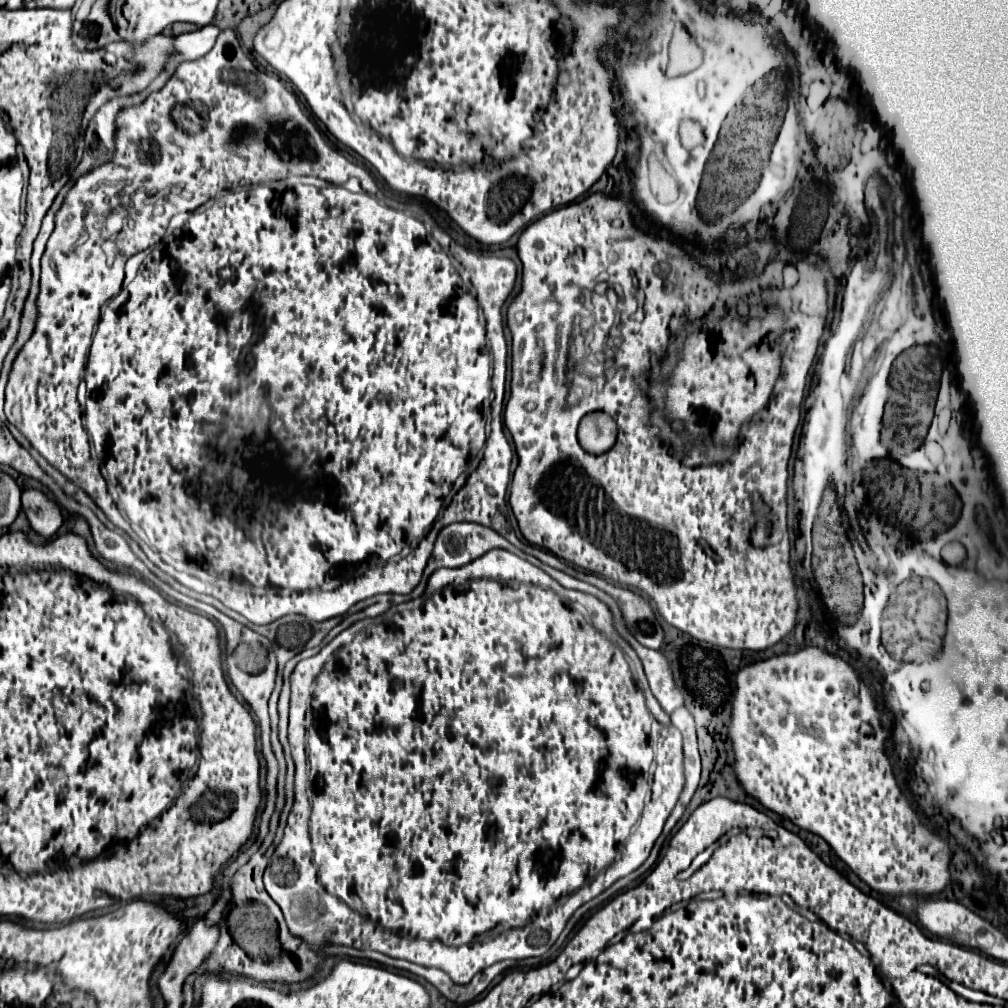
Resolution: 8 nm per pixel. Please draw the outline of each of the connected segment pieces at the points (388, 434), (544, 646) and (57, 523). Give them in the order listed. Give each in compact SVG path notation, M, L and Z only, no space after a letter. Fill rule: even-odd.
M222 30L220 36L218 36L218 40L216 40L216 46L214 46L204 58L200 58L200 60L192 60L192 62L182 62L182 64L178 66L176 74L168 80L168 84L166 84L160 92L150 94L150 96L146 98L144 104L140 104L140 106L136 106L136 108L124 108L124 110L118 114L118 118L116 118L116 152L114 152L114 160L108 162L108 164L102 164L102 166L94 168L94 170L88 172L88 174L84 174L84 176L72 186L72 190L68 192L68 196L66 196L64 204L62 204L62 208L60 208L58 214L56 214L56 228L54 228L54 232L52 232L52 236L50 236L50 240L48 240L48 246L46 246L46 250L44 250L44 256L42 256L42 260L40 260L40 266L42 266L42 272L40 272L40 294L38 294L38 298L36 298L38 320L36 320L36 328L34 328L32 336L28 338L28 342L24 344L24 348L18 352L18 356L16 356L14 362L12 362L12 370L10 370L10 374L8 374L8 384L6 384L4 414L6 414L8 422L14 424L14 426L16 426L16 428L30 440L30 444L32 444L32 446L34 446L34 448L36 448L36 450L38 450L38 452L40 452L40 454L42 454L54 468L58 468L64 476L68 476L72 482L76 482L82 490L86 490L86 492L94 498L96 505L106 514L116 528L118 528L116 532L123 536L126 542L128 542L128 538L134 540L134 542L140 546L140 550L145 552L144 556L146 556L146 558L148 558L146 555L148 554L146 548L156 548L156 550L158 550L158 554L160 554L162 558L154 558L154 560L148 558L148 562L154 564L154 566L158 566L158 569L160 569L161 572L164 570L164 572L170 576L166 576L163 573L158 573L157 575L154 574L154 576L158 576L162 582L166 582L170 588L174 588L176 592L180 591L179 583L183 585L190 584L194 578L198 578L198 580L202 580L202 582L208 582L210 586L206 586L206 592L198 592L198 590L202 590L202 586L196 588L194 591L200 594L212 595L212 592L214 592L212 586L216 586L216 592L214 592L214 596L212 597L222 600L228 608L240 612L242 616L246 616L246 618L248 618L250 622L254 622L254 624L270 624L270 622L274 622L274 620L278 620L278 618L282 618L282 616L286 616L286 614L304 614L304 616L308 616L308 618L312 618L312 620L322 622L322 620L328 620L328 618L346 614L350 606L354 606L356 602L360 602L360 600L364 600L364 598L376 596L376 594L384 594L384 592L388 592L388 594L410 594L410 592L416 588L416 584L420 582L420 578L422 578L424 566L426 566L426 562L428 562L428 558L430 558L430 554L432 554L435 540L439 531L444 527L444 524L452 524L452 522L478 522L478 524L482 524L482 526L494 528L494 530L500 532L506 540L510 540L516 548L520 548L520 550L524 550L524 552L536 556L536 558L542 560L544 564L554 566L554 568L558 568L558 570L562 570L562 572L566 572L566 574L570 574L570 576L574 576L574 578L578 578L578 580L590 582L590 584L598 586L600 590L608 592L610 596L614 596L616 602L620 604L620 610L622 610L624 618L626 618L628 630L636 636L636 640L638 640L640 644L652 648L652 650L660 650L660 646L662 646L662 642L664 642L664 630L662 630L662 626L660 626L660 622L658 622L658 618L656 618L652 606L650 606L642 596L634 594L634 592L628 590L628 588L614 586L614 584L606 582L606 580L600 578L600 576L594 576L594 574L590 574L590 572L578 570L578 568L566 564L564 560L556 558L554 554L550 554L550 552L546 552L546 550L542 550L542 548L524 544L524 542L520 542L520 540L516 538L514 530L506 530L506 528L508 528L508 520L506 520L506 512L508 512L508 506L506 506L506 490L508 490L508 482L510 482L512 448L510 448L510 444L508 444L508 440L506 440L503 431L502 415L504 410L508 345L506 338L504 338L504 330L502 330L502 314L500 314L500 310L502 310L504 300L510 296L510 292L512 292L512 288L514 288L514 282L516 282L516 264L514 264L512 260L508 260L508 258L496 258L496 256L480 254L480 252L476 250L459 244L445 229L434 221L429 211L420 203L401 201L391 196L385 196L385 193L379 188L373 176L361 163L348 160L342 152L330 148L330 146L324 142L324 138L322 138L322 134L318 132L316 124L314 124L314 122L300 110L296 96L284 88L284 84L278 80L278 76L268 76L268 74L260 72L260 70L252 64L252 60L248 58L248 54L242 50L242 46L240 46L240 42L238 42L234 30ZM192 100L200 100L200 102L208 108L208 120L204 122L204 128L202 128L200 132L196 132L196 134L190 134L190 132L178 128L178 126L174 124L174 118L172 118L172 110L176 108L176 104L192 102ZM242 130L248 130L250 136L244 136ZM134 178L142 178L142 180L150 180L150 178L152 178L153 183L156 183L156 179L158 180L158 184L156 184L156 186L158 186L158 188L156 188L156 190L158 190L157 197L163 198L159 198L158 201L154 203L154 207L156 206L156 212L164 212L164 210L166 210L166 212L164 212L164 222L166 222L166 226L164 226L164 236L160 238L160 242L154 242L152 246L144 248L149 249L160 244L158 250L150 252L146 257L140 266L140 272L124 272L122 266L118 266L118 264L114 264L114 262L108 262L108 260L114 260L114 258L120 260L120 258L118 258L118 254L112 256L112 258L104 254L104 250L102 250L102 242L104 242L104 238L102 238L102 234L100 234L101 228L98 223L100 223L100 220L104 220L101 219L103 216L105 217L109 215L109 209L117 208L121 205L121 203L110 203L110 200L112 199L112 190L118 190L118 192L120 192L120 188L124 188L124 182L128 184L128 182L132 182ZM166 188L169 190L168 194L159 196L158 194L162 192L162 190L166 190ZM180 214L183 216L183 223L186 228L184 228L182 232L178 232L178 234L174 234L174 232L167 234L168 223L180 223ZM490 412L492 417L491 432L490 438L486 440L487 421L489 420ZM485 443L486 452L484 452L484 456L482 456L478 468L476 468L474 472L470 472L468 478L466 478L466 482L464 482L464 486L462 486L458 492L454 492L454 484L456 484L458 476L464 474L464 472L468 470L470 460L472 460L473 457L476 457L476 454L483 448ZM426 526L432 526L433 529L431 529L432 531L422 539L420 544L418 544L418 548L412 550L408 556L404 556L404 558L400 558L400 560L394 562L392 558L398 556L398 554L402 552L402 548L410 544L410 540L422 536L422 532L424 532Z
M490 550L480 560L474 560L472 564L464 564L464 568L442 568L440 572L434 572L428 580L428 588L424 596L394 604L390 610L376 618L364 618L344 632L340 632L328 646L324 646L318 656L312 656L308 660L298 662L296 670L292 672L292 700L290 700L290 726L288 726L288 740L292 746L292 758L295 763L295 799L288 818L288 826L284 830L284 838L276 852L272 854L270 862L270 880L264 882L266 892L270 898L280 906L284 920L288 924L288 930L292 936L300 936L314 952L320 952L324 944L340 944L340 946L354 946L354 948L370 948L378 950L392 958L404 958L408 962L416 962L420 966L434 966L444 970L456 984L468 984L476 972L512 958L522 960L530 956L542 956L560 936L564 930L568 918L588 900L596 898L600 892L610 888L618 878L628 876L634 872L650 854L656 838L662 832L662 826L666 818L670 816L682 786L684 786L684 770L682 770L682 736L672 726L671 714L660 710L656 706L656 716L648 712L646 696L636 686L636 676L646 676L642 662L632 646L618 648L612 644L612 634L619 634L613 626L613 617L609 608L596 597L576 590L564 590L556 580L552 580L546 572L532 566L530 562L518 558L516 554L508 550Z
M24 490L22 510L28 516L30 526L44 538L54 536L56 530L62 526L60 506L54 500L50 500L42 490Z

